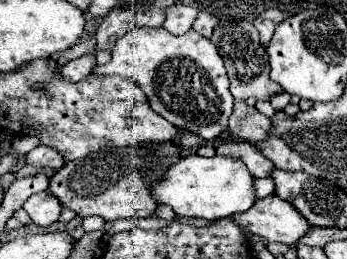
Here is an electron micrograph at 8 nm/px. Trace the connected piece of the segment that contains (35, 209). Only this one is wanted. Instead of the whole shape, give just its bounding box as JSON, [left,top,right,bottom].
[22,191,62,225]

